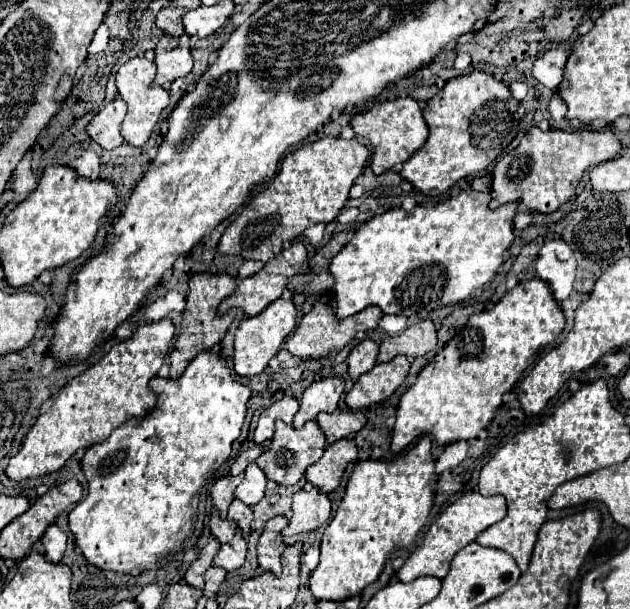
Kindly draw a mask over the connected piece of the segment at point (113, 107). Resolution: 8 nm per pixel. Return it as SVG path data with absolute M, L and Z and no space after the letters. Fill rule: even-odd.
M117 97L115 101L111 101L103 111L99 111L93 121L87 125L87 135L101 145L101 149L111 151L119 145L123 145L123 137L119 133L121 129L121 121L125 117L125 101L121 97Z

